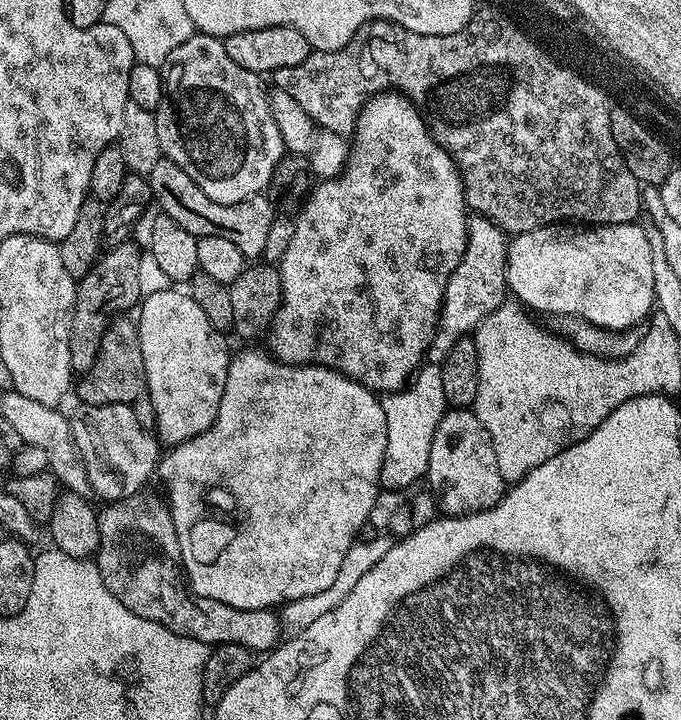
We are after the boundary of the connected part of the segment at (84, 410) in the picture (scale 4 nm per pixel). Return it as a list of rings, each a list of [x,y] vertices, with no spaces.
[[[107,404],[106,406],[77,407],[76,416],[71,417],[72,433],[76,448],[80,451],[82,462],[88,471],[88,477],[92,483],[92,492],[100,495],[104,502],[115,502],[125,500],[137,495],[140,488],[148,479],[153,479],[158,465],[162,459],[162,444],[151,431],[144,429],[142,421],[136,417],[136,408],[130,404]]]

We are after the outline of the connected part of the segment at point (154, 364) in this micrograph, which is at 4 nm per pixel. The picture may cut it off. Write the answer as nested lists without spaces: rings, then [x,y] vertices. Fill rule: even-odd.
[[[175,287],[163,288],[161,292],[149,292],[139,305],[138,327],[142,362],[146,366],[146,400],[152,403],[156,415],[154,432],[165,445],[175,446],[206,431],[216,420],[222,394],[226,390],[226,374],[230,351],[225,333],[219,332],[206,318],[205,311],[187,291],[175,292]]]

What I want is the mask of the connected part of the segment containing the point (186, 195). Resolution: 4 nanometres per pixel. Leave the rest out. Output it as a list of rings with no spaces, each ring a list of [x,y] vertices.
[[[167,158],[160,159],[158,166],[154,166],[154,170],[146,174],[146,179],[155,207],[160,207],[157,209],[163,215],[174,218],[178,226],[190,230],[190,234],[198,238],[210,234],[215,234],[217,238],[227,238],[228,241],[234,242],[234,246],[238,246],[238,250],[242,250],[246,258],[263,257],[270,226],[278,217],[278,209],[267,195],[251,196],[248,200],[233,204],[219,204],[206,198],[194,178],[190,178],[190,174],[182,170],[182,166],[174,166],[174,162]]]

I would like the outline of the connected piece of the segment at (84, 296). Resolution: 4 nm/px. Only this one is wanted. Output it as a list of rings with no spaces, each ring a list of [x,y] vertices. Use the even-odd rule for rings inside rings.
[[[132,242],[113,244],[101,255],[95,266],[79,280],[76,286],[76,305],[72,311],[72,333],[70,334],[70,362],[72,371],[76,374],[87,374],[94,366],[100,353],[100,343],[106,334],[108,325],[121,314],[128,312],[141,303],[140,291],[140,258],[142,252],[132,245]]]

